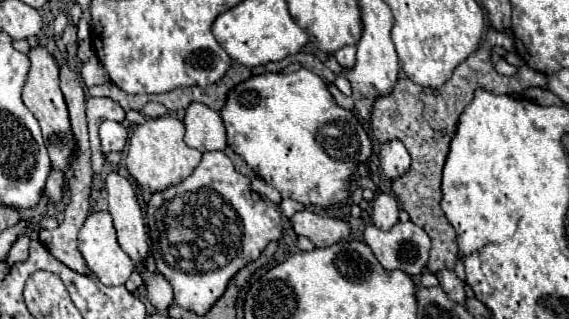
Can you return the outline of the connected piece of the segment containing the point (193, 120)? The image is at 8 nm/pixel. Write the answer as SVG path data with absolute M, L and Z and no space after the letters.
M189 103L185 109L185 143L201 153L205 151L225 151L227 133L221 115L203 103Z

